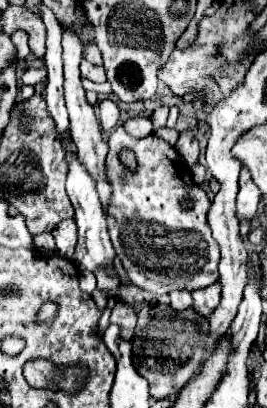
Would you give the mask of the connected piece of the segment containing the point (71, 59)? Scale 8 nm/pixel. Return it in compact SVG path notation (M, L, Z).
M62 28L62 60L64 60L64 96L66 96L66 108L70 114L70 132L72 132L72 140L78 146L78 158L80 162L86 166L86 170L90 172L90 176L96 180L96 190L98 196L104 204L104 208L108 208L108 200L112 194L112 186L106 180L104 174L104 166L106 166L106 154L108 154L108 144L102 140L100 134L100 122L94 114L94 108L88 104L86 100L86 90L82 88L80 82L80 60L82 60L82 40L76 32Z

